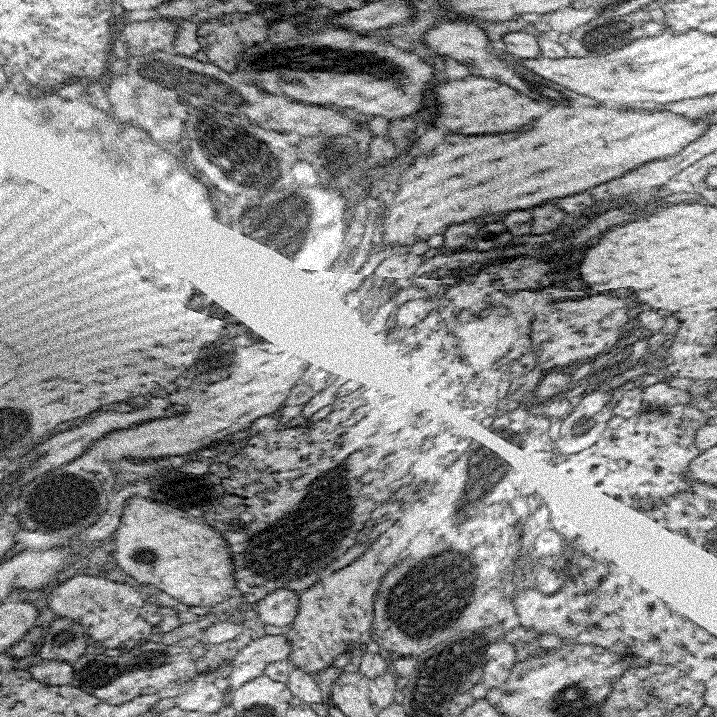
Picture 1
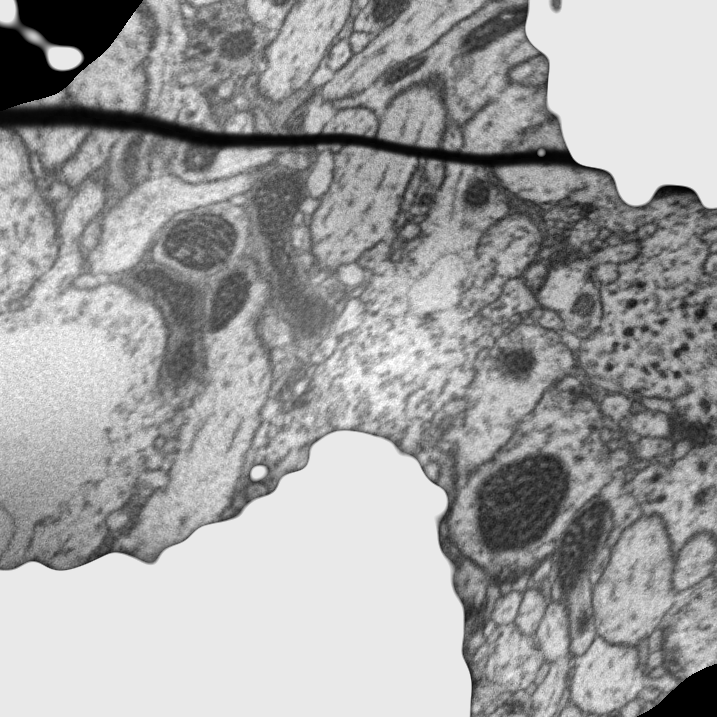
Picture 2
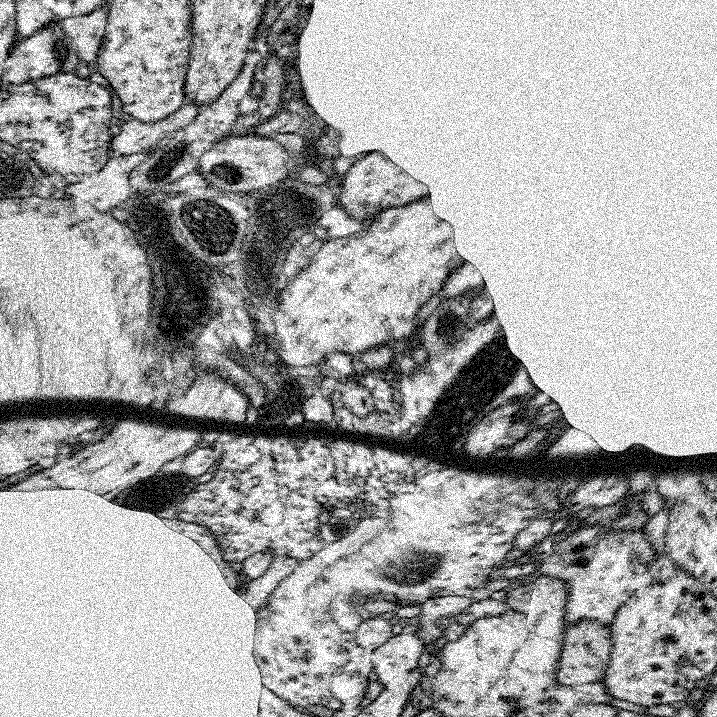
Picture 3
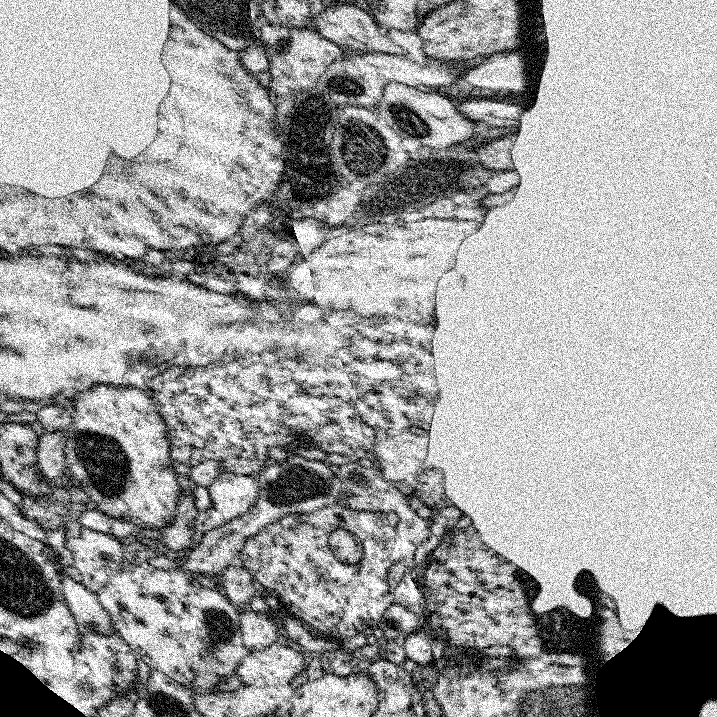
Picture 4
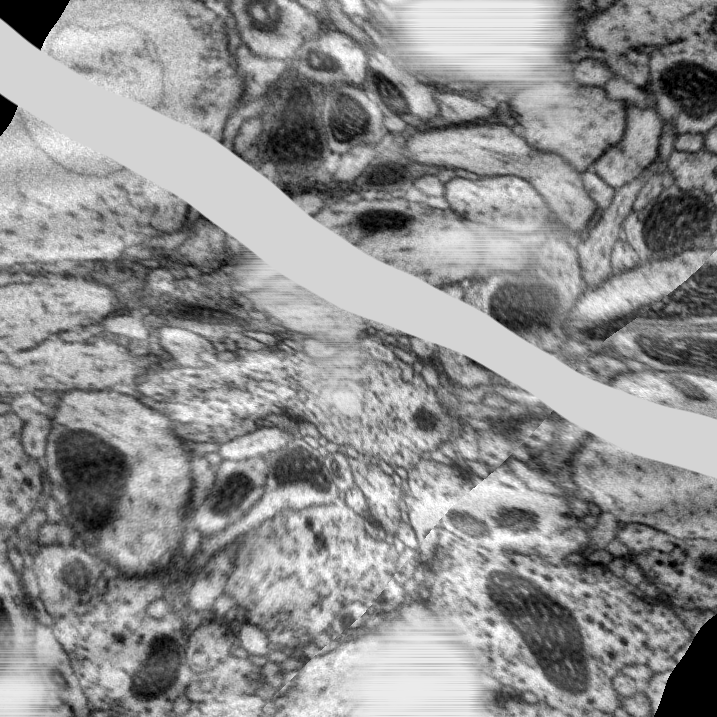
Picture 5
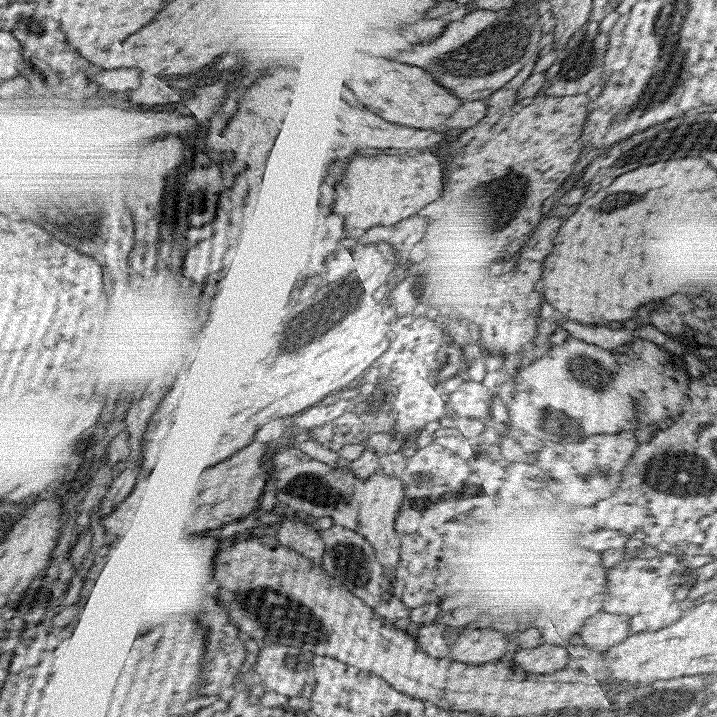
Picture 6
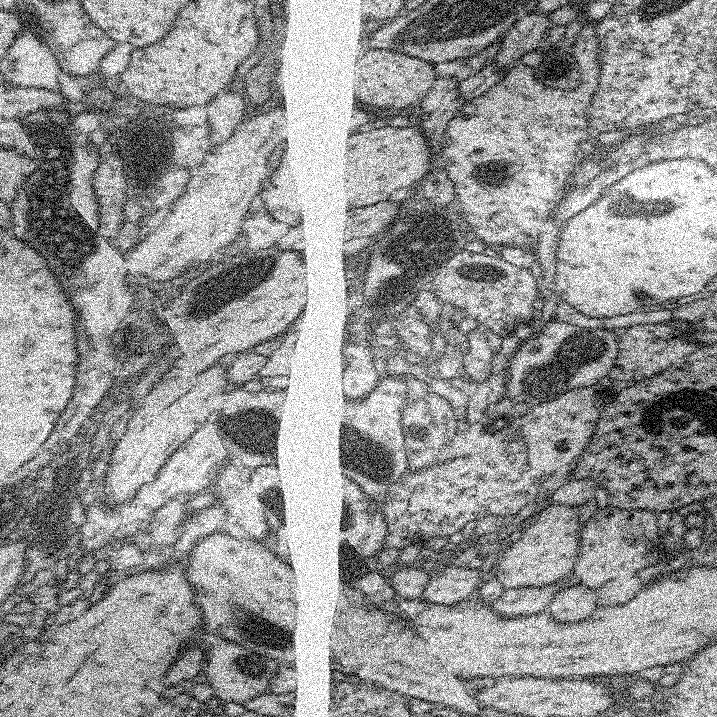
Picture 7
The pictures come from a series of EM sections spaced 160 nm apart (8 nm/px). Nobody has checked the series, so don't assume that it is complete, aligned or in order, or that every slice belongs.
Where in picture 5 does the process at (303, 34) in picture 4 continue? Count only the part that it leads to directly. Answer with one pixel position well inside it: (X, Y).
(271, 24)

